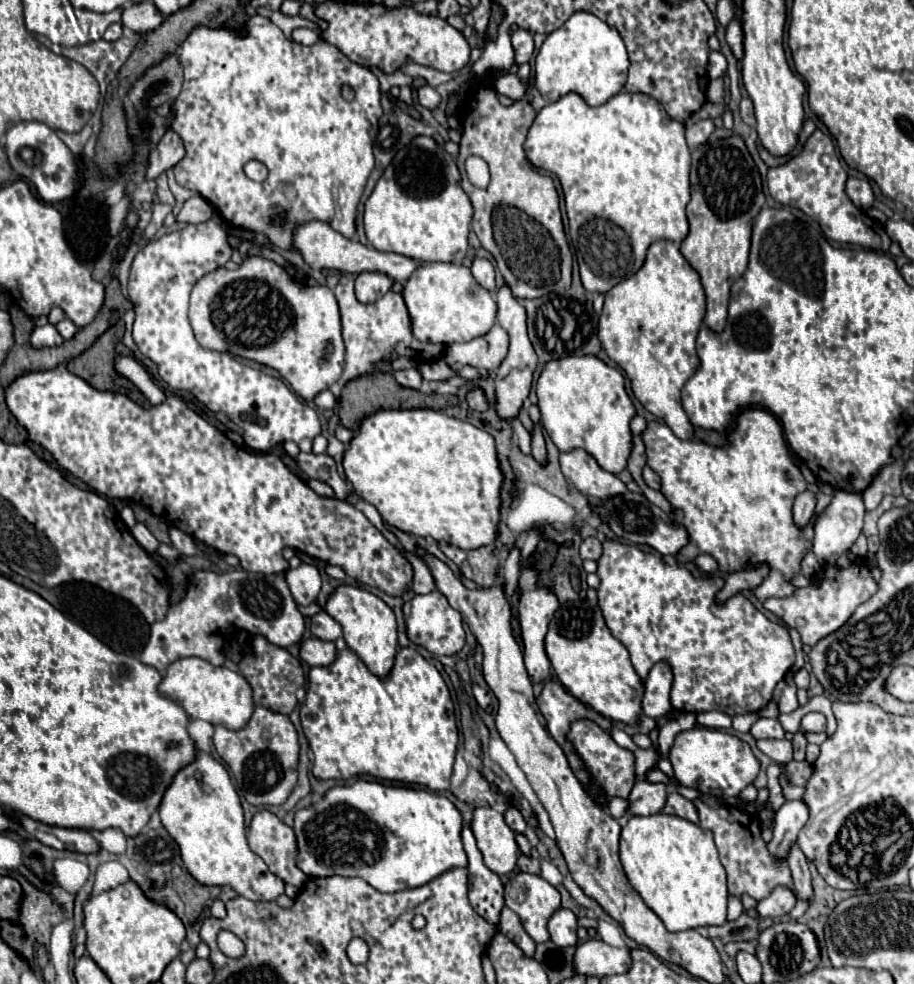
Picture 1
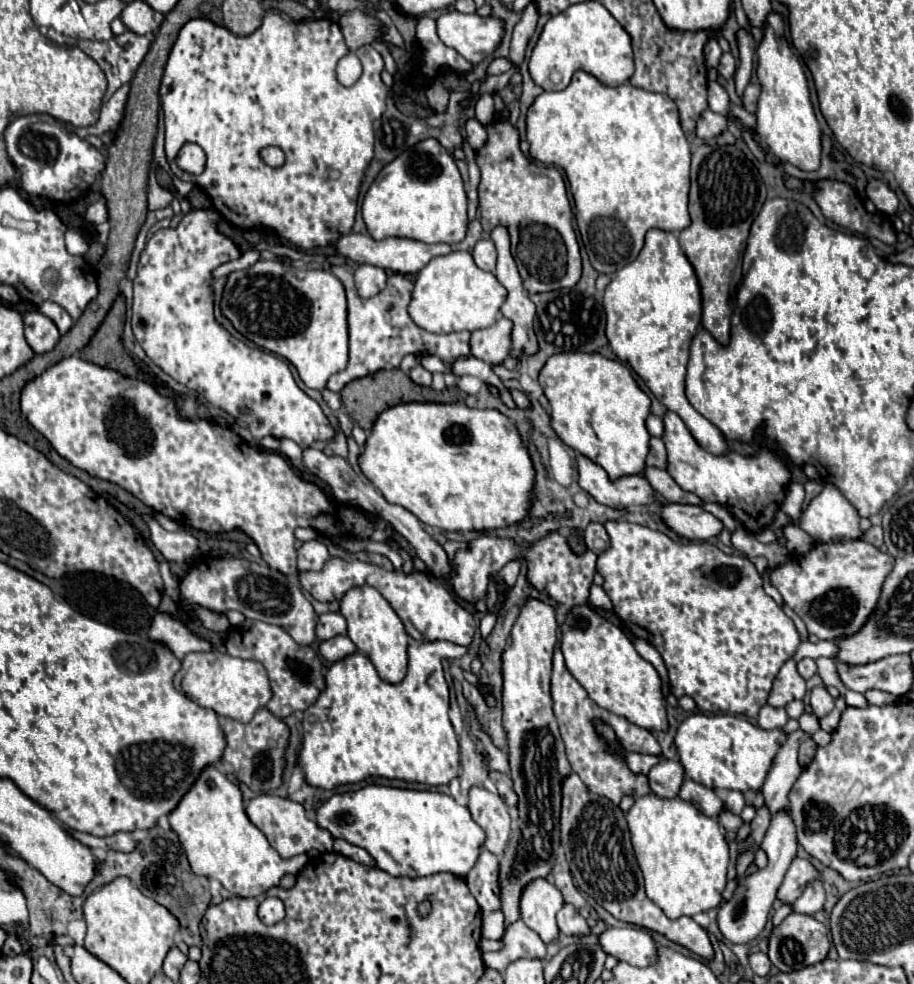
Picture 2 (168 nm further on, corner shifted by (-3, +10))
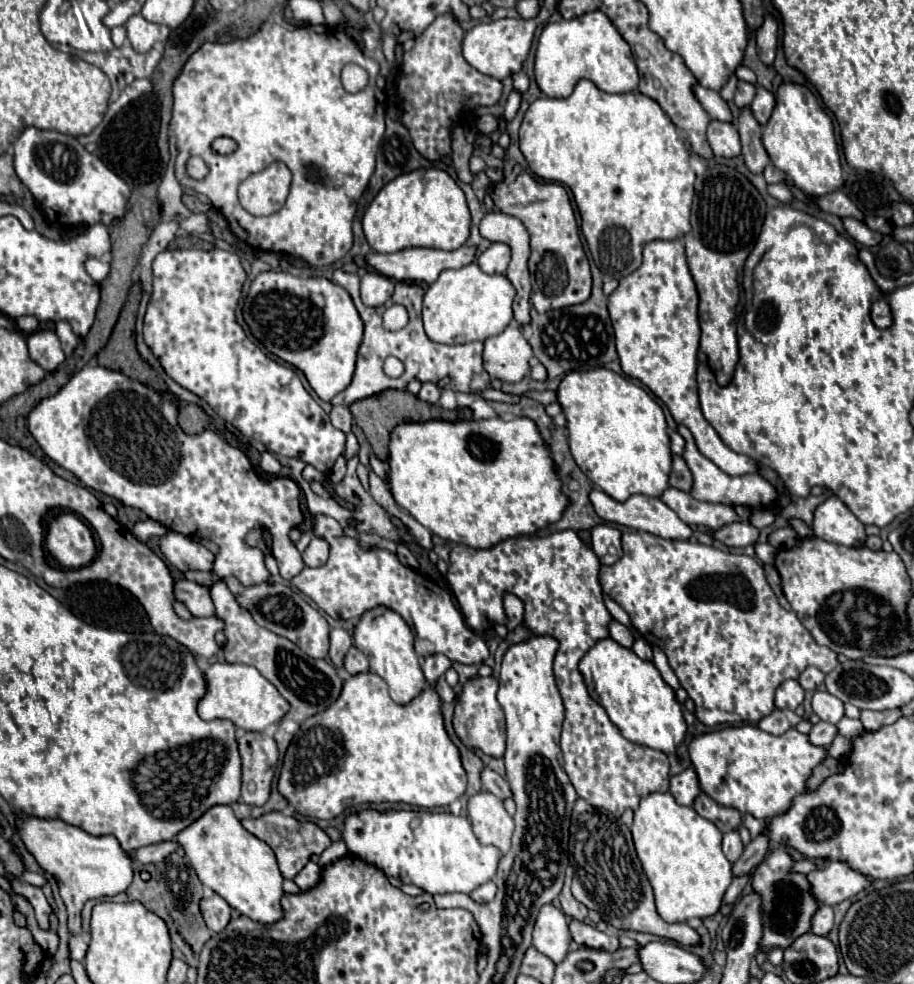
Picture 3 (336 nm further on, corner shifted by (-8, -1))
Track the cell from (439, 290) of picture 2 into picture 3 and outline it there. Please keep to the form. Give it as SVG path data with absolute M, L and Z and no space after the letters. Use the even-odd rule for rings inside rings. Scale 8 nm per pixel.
M477 262L467 264L459 270L443 270L439 278L427 288L423 298L425 332L433 342L439 342L439 344L465 344L473 340L487 340L491 336L501 334L513 320L513 310L511 310L513 298L515 298L515 288L507 280L507 276L505 274L489 276L477 266Z

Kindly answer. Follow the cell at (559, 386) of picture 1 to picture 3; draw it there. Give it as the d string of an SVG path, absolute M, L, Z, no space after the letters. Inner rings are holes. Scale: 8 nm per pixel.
M607 368L569 372L559 384L557 402L567 414L571 454L599 490L625 502L633 494L659 498L669 488L673 456L665 414L641 386Z

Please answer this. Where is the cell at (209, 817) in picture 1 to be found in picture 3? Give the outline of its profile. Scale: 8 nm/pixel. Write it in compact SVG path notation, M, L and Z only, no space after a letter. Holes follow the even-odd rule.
M231 806L211 808L195 824L179 832L177 838L201 884L217 892L231 908L261 924L275 924L283 918L281 896L285 892L275 854L263 840L241 826Z

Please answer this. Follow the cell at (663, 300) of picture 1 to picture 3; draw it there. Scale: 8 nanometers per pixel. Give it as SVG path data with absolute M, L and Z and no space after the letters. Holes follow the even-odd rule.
M653 240L643 248L643 262L641 266L625 276L617 290L608 296L608 311L615 328L615 344L621 358L621 368L627 376L639 380L645 384L657 398L663 400L663 404L669 408L677 424L683 424L691 430L697 448L715 462L723 472L731 476L741 474L753 474L757 472L757 462L749 456L733 452L715 432L715 428L705 420L699 404L697 394L697 354L699 354L699 320L697 320L697 290L695 282L691 278L691 272L687 268L685 260L685 248L679 244L681 240Z

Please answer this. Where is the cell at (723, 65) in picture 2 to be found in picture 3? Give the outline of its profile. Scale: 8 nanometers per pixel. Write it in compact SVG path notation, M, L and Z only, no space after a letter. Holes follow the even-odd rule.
M739 82L737 92L735 92L735 104L739 108L749 108L753 98L755 98L755 86L747 84L747 82Z

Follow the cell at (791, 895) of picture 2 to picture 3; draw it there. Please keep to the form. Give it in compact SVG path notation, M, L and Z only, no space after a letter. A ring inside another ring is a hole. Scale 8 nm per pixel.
M833 860L825 868L819 868L815 872L809 872L807 878L811 880L811 892L815 892L815 898L821 904L831 906L831 908L835 908L843 900L853 898L855 894L859 894L859 892L863 892L863 890L867 890L871 886L871 878L865 876L865 874L861 874L861 872L857 872L855 868L851 868L845 860Z

